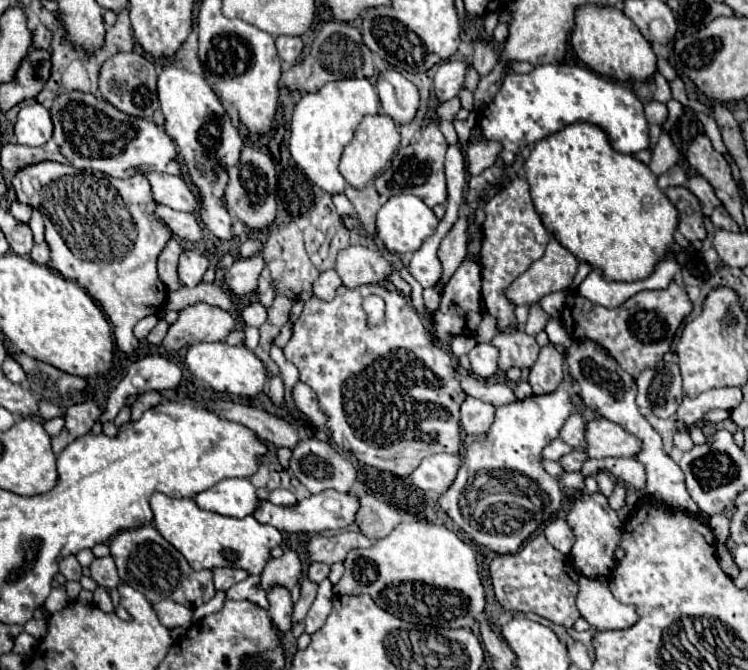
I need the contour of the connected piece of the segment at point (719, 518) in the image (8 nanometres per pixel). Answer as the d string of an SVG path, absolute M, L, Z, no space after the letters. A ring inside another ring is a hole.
M712 515L708 519L708 523L710 523L710 529L712 529L718 543L728 543L730 541L730 531L728 531L730 517L728 515Z

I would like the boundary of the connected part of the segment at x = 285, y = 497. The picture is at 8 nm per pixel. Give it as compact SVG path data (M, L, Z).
M274 489L274 491L270 491L270 501L274 505L282 505L282 507L292 507L292 505L298 503L296 495L292 491L288 491L288 489Z

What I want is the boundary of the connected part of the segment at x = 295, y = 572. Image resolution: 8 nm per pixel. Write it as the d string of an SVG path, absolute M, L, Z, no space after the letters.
M286 551L280 559L270 559L262 571L262 587L270 589L272 585L284 585L292 589L302 575L302 561L296 551Z

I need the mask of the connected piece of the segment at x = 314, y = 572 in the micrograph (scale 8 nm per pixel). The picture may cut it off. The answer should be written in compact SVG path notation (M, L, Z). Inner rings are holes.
M312 563L310 569L308 569L308 579L314 581L314 583L320 583L320 581L324 581L328 577L328 573L330 573L330 565L326 565L326 563Z

